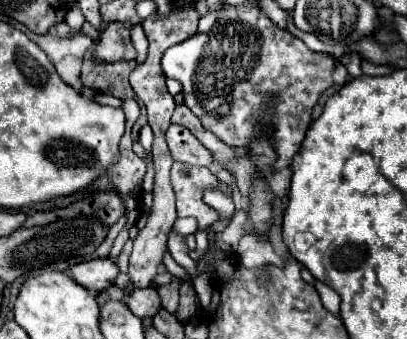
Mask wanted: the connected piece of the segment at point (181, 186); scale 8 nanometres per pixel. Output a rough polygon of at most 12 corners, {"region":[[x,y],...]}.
{"region":[[179,162],[171,168],[177,214],[197,218],[199,230],[217,220],[203,190],[229,186],[209,168]]}

